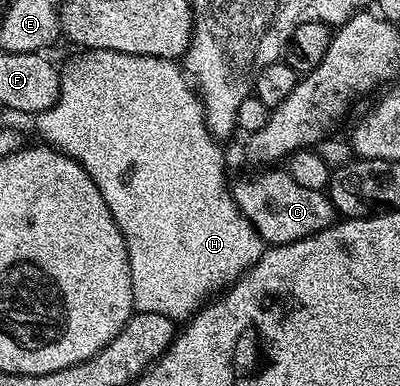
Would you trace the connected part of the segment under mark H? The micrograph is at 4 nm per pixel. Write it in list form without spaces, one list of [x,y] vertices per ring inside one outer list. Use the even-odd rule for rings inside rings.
[[[89,49],[79,55],[81,57],[66,62],[60,69],[60,94],[56,102],[46,111],[35,114],[36,129],[40,132],[39,140],[79,163],[86,175],[94,179],[98,191],[102,191],[102,199],[106,199],[106,207],[110,207],[110,215],[114,215],[114,223],[118,223],[118,231],[122,231],[122,239],[128,248],[133,310],[137,313],[166,315],[177,323],[183,322],[192,314],[199,313],[205,302],[227,290],[247,269],[258,263],[260,257],[256,249],[258,245],[266,243],[241,215],[232,199],[229,178],[224,178],[224,153],[216,146],[219,145],[217,138],[213,137],[206,127],[204,105],[183,68],[175,60],[154,55],[126,55],[105,49]]]

